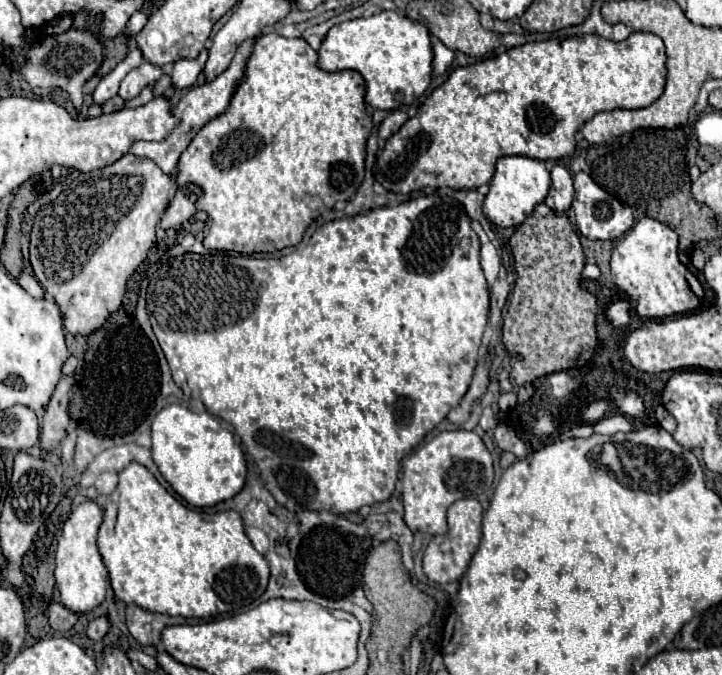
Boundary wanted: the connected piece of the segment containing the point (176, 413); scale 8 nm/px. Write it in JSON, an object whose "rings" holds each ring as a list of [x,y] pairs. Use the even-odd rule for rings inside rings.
{"rings":[[[178,403],[164,407],[152,423],[152,457],[172,489],[194,507],[232,499],[246,483],[244,453],[230,429],[210,413],[194,413]]]}

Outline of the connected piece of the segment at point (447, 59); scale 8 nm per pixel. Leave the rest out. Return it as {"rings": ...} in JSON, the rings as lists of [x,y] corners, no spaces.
{"rings":[[[434,39],[434,75],[446,73],[452,61],[454,61],[454,53],[440,39]]]}

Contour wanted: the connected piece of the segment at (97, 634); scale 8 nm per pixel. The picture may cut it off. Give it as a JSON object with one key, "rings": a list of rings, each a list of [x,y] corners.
{"rings":[[[106,615],[96,617],[96,619],[90,623],[90,627],[88,627],[88,637],[90,637],[92,641],[100,641],[100,639],[108,633],[108,627],[110,627],[110,621],[108,621]]]}

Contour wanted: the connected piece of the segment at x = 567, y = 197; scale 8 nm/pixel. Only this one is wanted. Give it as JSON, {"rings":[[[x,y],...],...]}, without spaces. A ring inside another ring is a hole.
{"rings":[[[554,165],[550,169],[552,175],[552,187],[546,197],[546,205],[556,213],[566,213],[574,199],[574,187],[572,187],[572,175],[562,165]]]}

